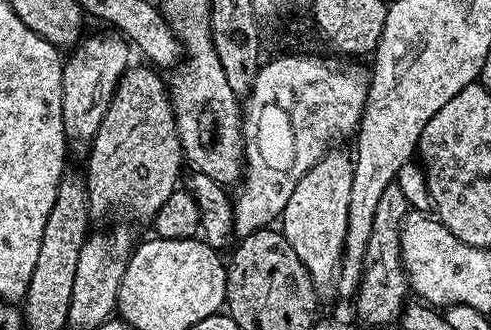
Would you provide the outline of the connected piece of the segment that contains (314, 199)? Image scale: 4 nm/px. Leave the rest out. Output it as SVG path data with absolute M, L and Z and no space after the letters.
M336 150L327 151L310 170L297 182L297 190L289 197L289 202L285 206L281 217L281 231L283 236L297 250L297 258L309 270L313 278L316 289L334 289L336 279L339 275L339 266L343 262L343 243L347 233L347 218L349 216L349 194L353 190L353 160L350 155Z

